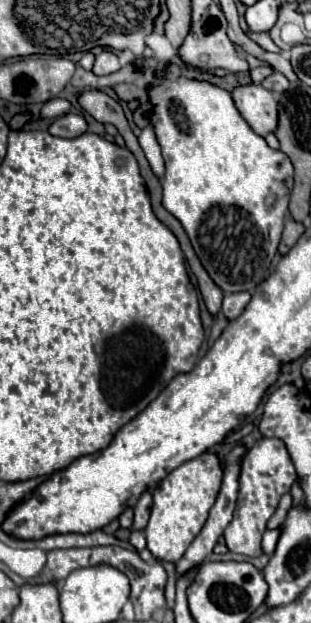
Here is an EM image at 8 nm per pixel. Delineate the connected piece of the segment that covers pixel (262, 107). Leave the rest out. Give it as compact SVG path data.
M246 84L234 88L232 98L238 112L256 134L266 136L276 130L278 102L270 90L256 84Z

